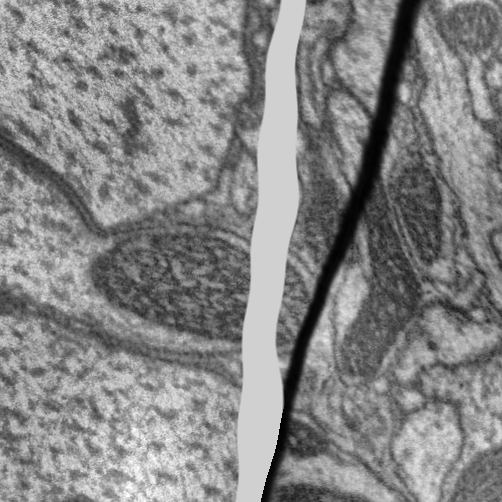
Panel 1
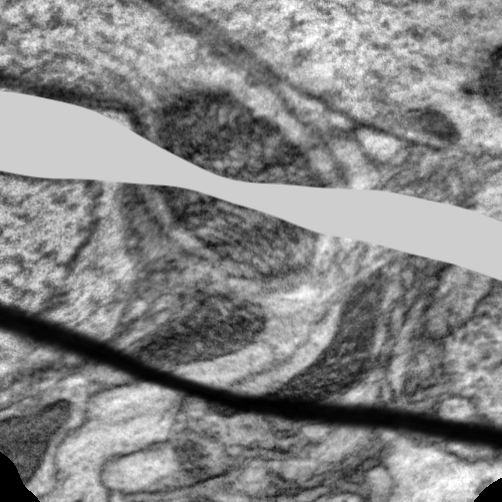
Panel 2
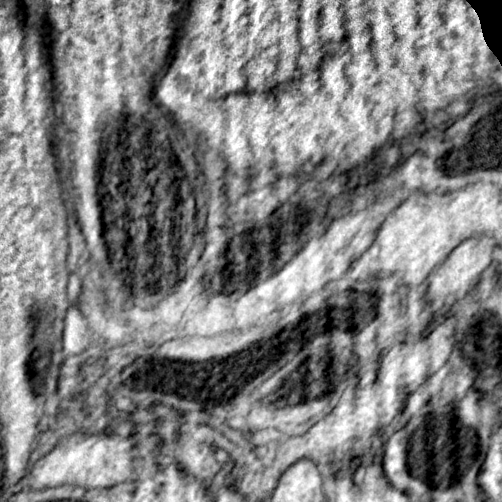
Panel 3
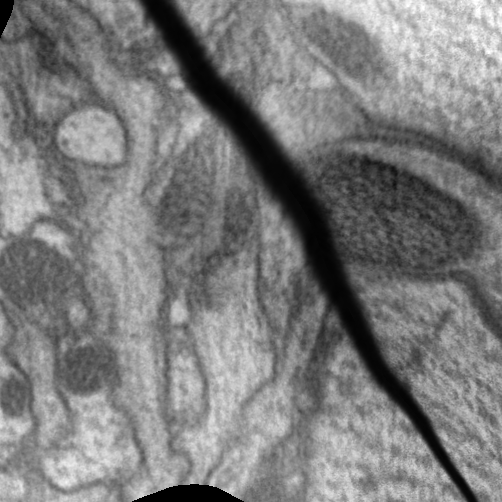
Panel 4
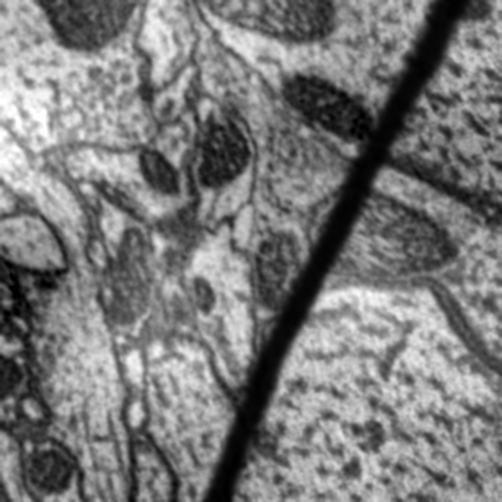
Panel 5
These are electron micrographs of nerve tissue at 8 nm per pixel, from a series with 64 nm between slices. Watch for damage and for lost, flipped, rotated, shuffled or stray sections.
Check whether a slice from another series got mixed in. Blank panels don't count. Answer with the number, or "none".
none

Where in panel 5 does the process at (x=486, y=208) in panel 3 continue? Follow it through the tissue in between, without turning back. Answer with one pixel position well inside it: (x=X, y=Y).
(x=197, y=427)

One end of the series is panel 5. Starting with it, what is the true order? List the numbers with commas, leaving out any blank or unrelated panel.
5, 4, 1, 3, 2

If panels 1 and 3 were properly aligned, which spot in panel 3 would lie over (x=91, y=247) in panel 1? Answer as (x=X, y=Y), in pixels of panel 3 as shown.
(x=134, y=90)

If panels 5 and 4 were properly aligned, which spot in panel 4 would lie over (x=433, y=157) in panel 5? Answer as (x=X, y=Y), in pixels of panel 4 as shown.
(x=500, y=150)

